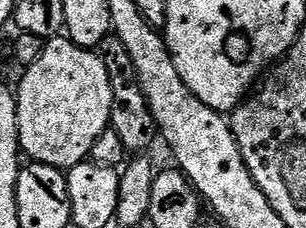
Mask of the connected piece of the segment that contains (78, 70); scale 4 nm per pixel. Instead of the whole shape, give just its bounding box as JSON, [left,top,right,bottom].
[17,35,113,171]

